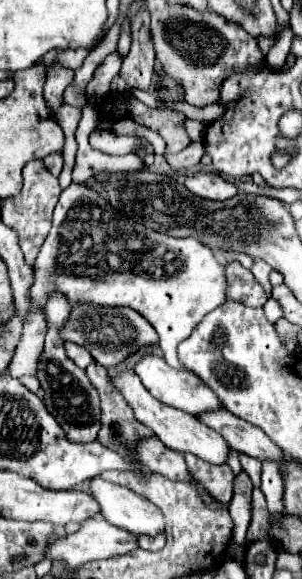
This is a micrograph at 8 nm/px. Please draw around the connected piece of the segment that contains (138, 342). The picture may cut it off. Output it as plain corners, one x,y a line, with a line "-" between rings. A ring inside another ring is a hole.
74,303
66,325
60,330
60,336
64,342
86,347
102,367
116,367
142,347
158,345
154,327
138,311
128,307
98,307
90,303
-
87,337
90,337
90,342

